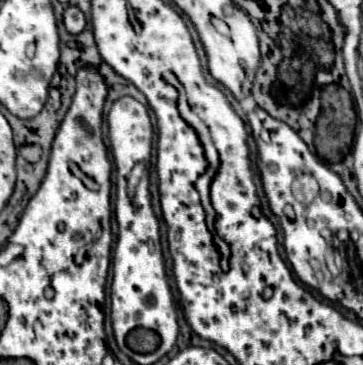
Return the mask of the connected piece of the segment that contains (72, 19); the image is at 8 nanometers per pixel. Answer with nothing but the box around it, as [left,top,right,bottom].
[63,6,85,36]

